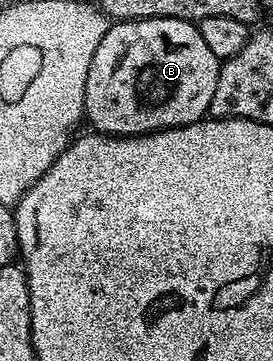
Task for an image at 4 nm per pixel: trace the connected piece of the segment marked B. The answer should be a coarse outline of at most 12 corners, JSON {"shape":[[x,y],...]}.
{"shape":[[178,18],[114,21],[87,72],[99,134],[209,113],[222,59]]}

